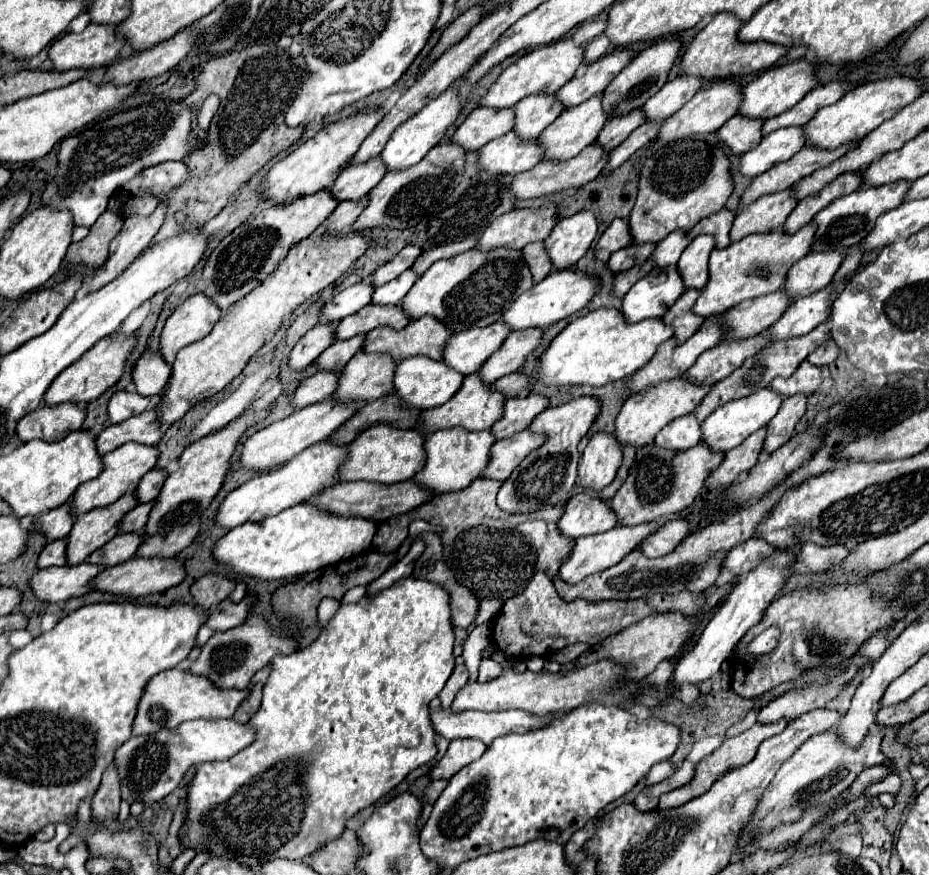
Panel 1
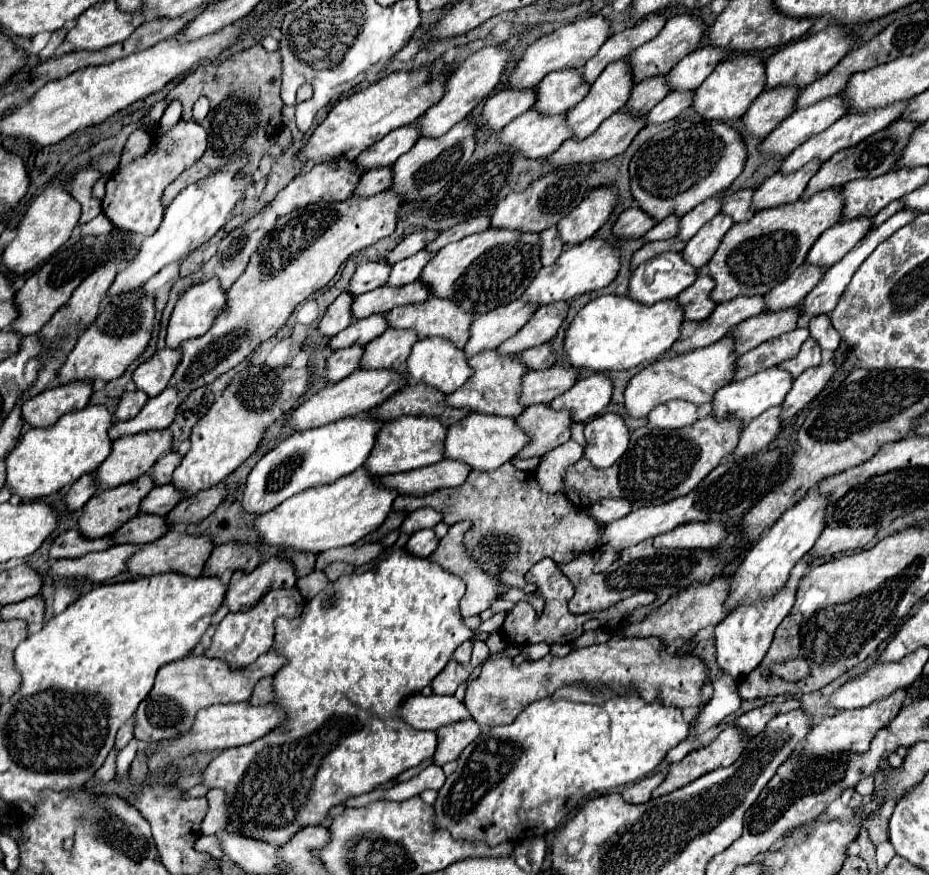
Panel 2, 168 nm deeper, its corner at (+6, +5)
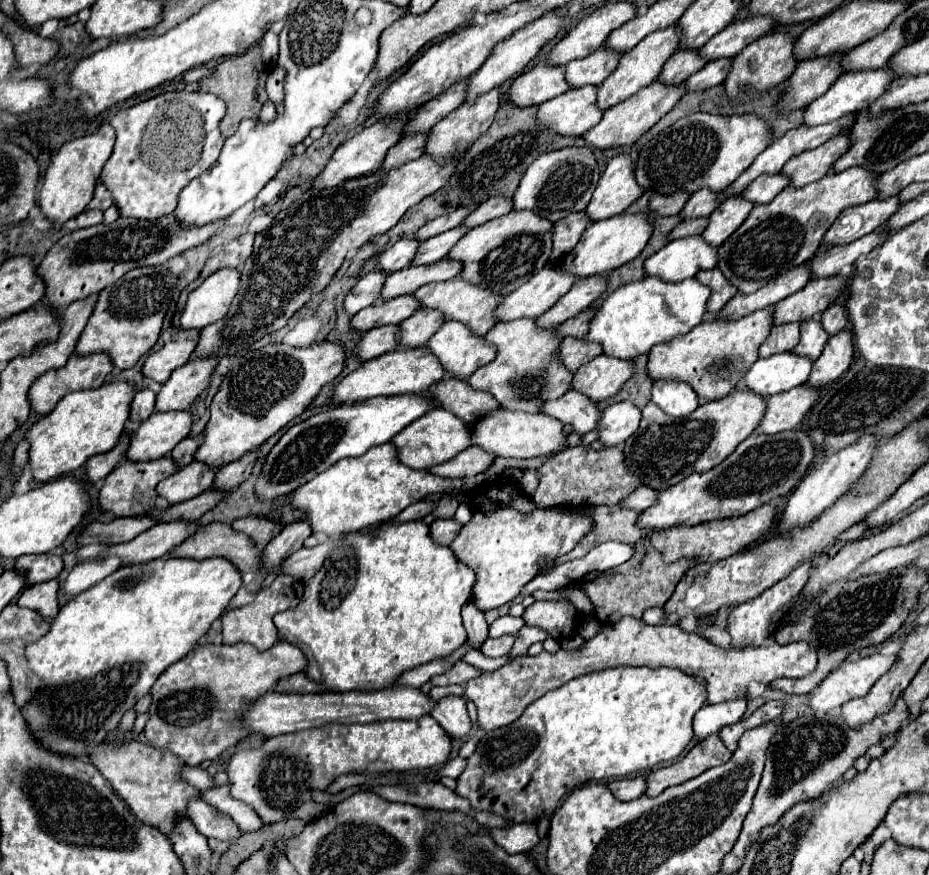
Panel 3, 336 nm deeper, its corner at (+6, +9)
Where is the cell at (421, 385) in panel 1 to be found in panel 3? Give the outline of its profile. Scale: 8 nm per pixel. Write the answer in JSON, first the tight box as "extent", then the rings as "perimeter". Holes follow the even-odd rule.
{"extent":[427,320,497,378],"perimeter":[[[447,320],[429,340],[427,348],[455,378],[471,376],[477,368],[489,364],[497,352],[485,338],[473,336],[473,332],[469,332],[465,324],[457,324],[457,320]]]}

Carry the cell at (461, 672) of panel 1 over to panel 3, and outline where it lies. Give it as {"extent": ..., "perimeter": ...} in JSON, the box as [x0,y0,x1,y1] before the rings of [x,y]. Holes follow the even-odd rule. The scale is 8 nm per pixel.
{"extent":[431,662,483,686],"perimeter":[[[459,662],[459,664],[455,664],[449,672],[445,672],[445,674],[439,674],[439,676],[433,676],[433,680],[431,680],[431,684],[433,686],[449,686],[449,684],[465,684],[467,680],[471,680],[471,678],[477,678],[479,674],[483,674],[479,668],[475,668],[475,666],[471,666],[471,664],[467,664],[467,662]]]}

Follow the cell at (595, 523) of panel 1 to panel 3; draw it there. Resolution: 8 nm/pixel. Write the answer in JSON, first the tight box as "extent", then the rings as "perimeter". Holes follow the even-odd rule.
{"extent":[621,486,659,512],"perimeter":[[[639,486],[633,494],[629,494],[621,504],[623,506],[629,506],[629,508],[635,508],[639,512],[643,512],[645,508],[649,508],[649,504],[653,504],[653,500],[657,500],[659,492],[653,490],[653,488],[645,488],[645,486]]]}

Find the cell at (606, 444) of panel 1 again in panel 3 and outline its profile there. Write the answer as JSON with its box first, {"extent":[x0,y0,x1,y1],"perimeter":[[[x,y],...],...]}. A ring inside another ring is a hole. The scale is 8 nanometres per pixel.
{"extent":[599,402,641,448],"perimeter":[[[619,402],[607,406],[599,420],[599,440],[609,448],[625,442],[641,422],[641,410],[631,402]]]}

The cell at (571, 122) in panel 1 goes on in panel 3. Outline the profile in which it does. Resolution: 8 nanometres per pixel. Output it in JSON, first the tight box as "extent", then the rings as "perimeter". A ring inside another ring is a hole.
{"extent":[597,26,681,110],"perimeter":[[[669,26],[669,28],[665,28],[665,30],[657,30],[657,32],[649,34],[649,36],[645,36],[633,50],[629,50],[629,52],[621,58],[617,70],[615,70],[611,76],[607,76],[607,78],[603,80],[603,84],[599,86],[599,96],[597,96],[599,108],[601,108],[601,110],[607,110],[607,108],[615,106],[617,102],[627,100],[629,96],[633,96],[633,94],[639,92],[641,88],[649,86],[651,82],[655,82],[657,76],[661,74],[661,68],[665,66],[665,62],[667,62],[667,60],[675,54],[675,50],[679,48],[679,40],[681,40],[681,28],[677,28],[677,26]]]}

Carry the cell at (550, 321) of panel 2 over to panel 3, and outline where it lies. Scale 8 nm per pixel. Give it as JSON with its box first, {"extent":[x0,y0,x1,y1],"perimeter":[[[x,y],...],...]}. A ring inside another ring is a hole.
{"extent":[537,274,607,328],"perimeter":[[[607,274],[605,276],[587,276],[585,280],[577,280],[575,286],[543,316],[539,316],[537,326],[555,328],[565,320],[577,316],[581,310],[589,308],[599,296],[607,290]]]}

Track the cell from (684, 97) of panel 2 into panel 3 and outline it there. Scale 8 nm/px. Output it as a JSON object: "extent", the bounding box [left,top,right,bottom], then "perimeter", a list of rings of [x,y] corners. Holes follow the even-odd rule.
{"extent":[685,58,731,92],"perimeter":[[[721,58],[721,60],[713,60],[707,62],[699,72],[695,72],[693,76],[689,76],[685,80],[685,86],[689,92],[693,90],[707,90],[711,86],[717,86],[725,80],[725,72],[729,72],[729,60],[731,58]]]}

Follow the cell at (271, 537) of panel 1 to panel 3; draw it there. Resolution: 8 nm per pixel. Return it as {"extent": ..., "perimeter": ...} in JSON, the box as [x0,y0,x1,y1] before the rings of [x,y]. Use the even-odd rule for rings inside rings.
{"extent":[293,442,463,536],"perimeter":[[[393,442],[369,448],[365,456],[345,458],[333,464],[329,472],[321,472],[309,484],[303,484],[293,494],[293,506],[301,508],[311,522],[313,532],[325,532],[327,536],[339,536],[343,532],[357,532],[381,522],[393,520],[409,504],[419,502],[435,492],[449,492],[461,488],[463,480],[441,478],[427,470],[411,470],[397,458]]]}

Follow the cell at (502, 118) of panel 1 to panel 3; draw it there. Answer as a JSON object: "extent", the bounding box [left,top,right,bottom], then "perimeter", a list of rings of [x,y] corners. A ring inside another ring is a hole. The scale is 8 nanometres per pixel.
{"extent":[509,64,569,108],"perimeter":[[[537,64],[529,72],[513,80],[509,90],[509,102],[521,108],[543,104],[545,100],[551,100],[567,90],[569,86],[565,84],[565,68],[551,64]]]}

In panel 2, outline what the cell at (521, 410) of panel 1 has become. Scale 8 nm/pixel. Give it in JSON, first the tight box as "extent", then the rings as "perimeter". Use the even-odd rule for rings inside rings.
{"extent":[519,368,577,408],"perimeter":[[[547,368],[537,372],[527,372],[521,384],[519,402],[529,408],[533,404],[549,404],[555,396],[561,396],[577,380],[577,370],[573,368]]]}

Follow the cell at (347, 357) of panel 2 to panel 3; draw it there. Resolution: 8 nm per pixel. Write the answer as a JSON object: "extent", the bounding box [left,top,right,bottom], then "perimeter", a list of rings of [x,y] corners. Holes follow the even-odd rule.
{"extent":[357,324,397,362],"perimeter":[[[387,324],[387,326],[371,328],[363,336],[363,340],[357,348],[357,354],[365,362],[365,360],[377,358],[381,354],[387,354],[393,348],[397,348],[397,324]]]}

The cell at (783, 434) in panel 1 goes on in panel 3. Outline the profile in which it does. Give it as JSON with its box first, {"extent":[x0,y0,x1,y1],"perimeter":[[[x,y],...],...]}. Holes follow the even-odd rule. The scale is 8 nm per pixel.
{"extent":[807,330,855,386],"perimeter":[[[851,330],[837,332],[825,344],[823,354],[813,362],[811,378],[807,384],[819,386],[819,384],[827,384],[827,382],[839,378],[851,366],[853,354],[855,354],[855,348],[853,348]]]}

